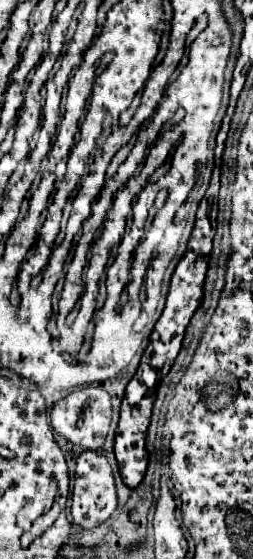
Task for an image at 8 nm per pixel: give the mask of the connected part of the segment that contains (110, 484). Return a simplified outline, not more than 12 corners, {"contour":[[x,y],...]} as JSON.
{"contour":[[92,450],[76,460],[72,518],[96,528],[116,510],[108,460]]}

